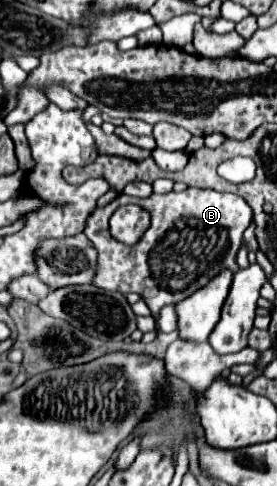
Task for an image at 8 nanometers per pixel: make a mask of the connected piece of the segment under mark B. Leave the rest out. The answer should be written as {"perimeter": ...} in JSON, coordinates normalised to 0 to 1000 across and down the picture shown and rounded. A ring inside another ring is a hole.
{"perimeter":[[[671,385],[664,393],[614,393],[614,397],[585,397],[585,401],[549,397],[542,405],[520,405],[520,409],[433,397],[390,422],[347,426],[310,451],[303,484],[339,500],[347,516],[354,516],[354,558],[332,574],[332,586],[347,586],[375,599],[426,599],[440,607],[498,603],[542,632],[549,652],[570,656],[570,640],[592,628],[621,628],[621,623],[643,623],[643,619],[686,611],[700,599],[715,599],[758,574],[773,574],[801,553],[845,553],[845,558],[859,553],[852,521],[874,504],[874,484],[881,484],[881,471],[903,463],[903,455],[910,455],[910,430],[874,405],[838,401],[838,397],[794,397],[773,389]],[[462,420],[520,422],[549,442],[542,471],[477,508],[455,508],[455,504],[426,500],[419,492],[404,492],[397,475],[390,475],[390,451],[404,447],[404,438],[437,422]]]}

